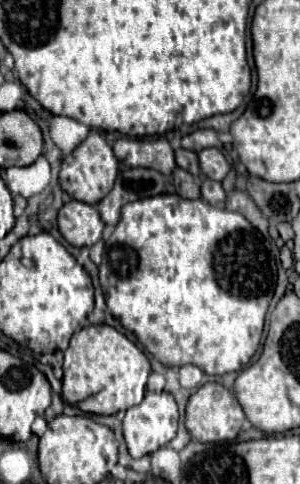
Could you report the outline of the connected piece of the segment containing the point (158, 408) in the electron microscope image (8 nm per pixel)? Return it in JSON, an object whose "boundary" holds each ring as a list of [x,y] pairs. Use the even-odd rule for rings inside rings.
{"boundary":[[[147,392],[143,402],[129,408],[123,418],[123,436],[127,442],[127,450],[133,458],[141,458],[145,454],[151,454],[165,444],[169,444],[175,438],[179,424],[179,410],[175,404],[175,398],[169,392]]]}

